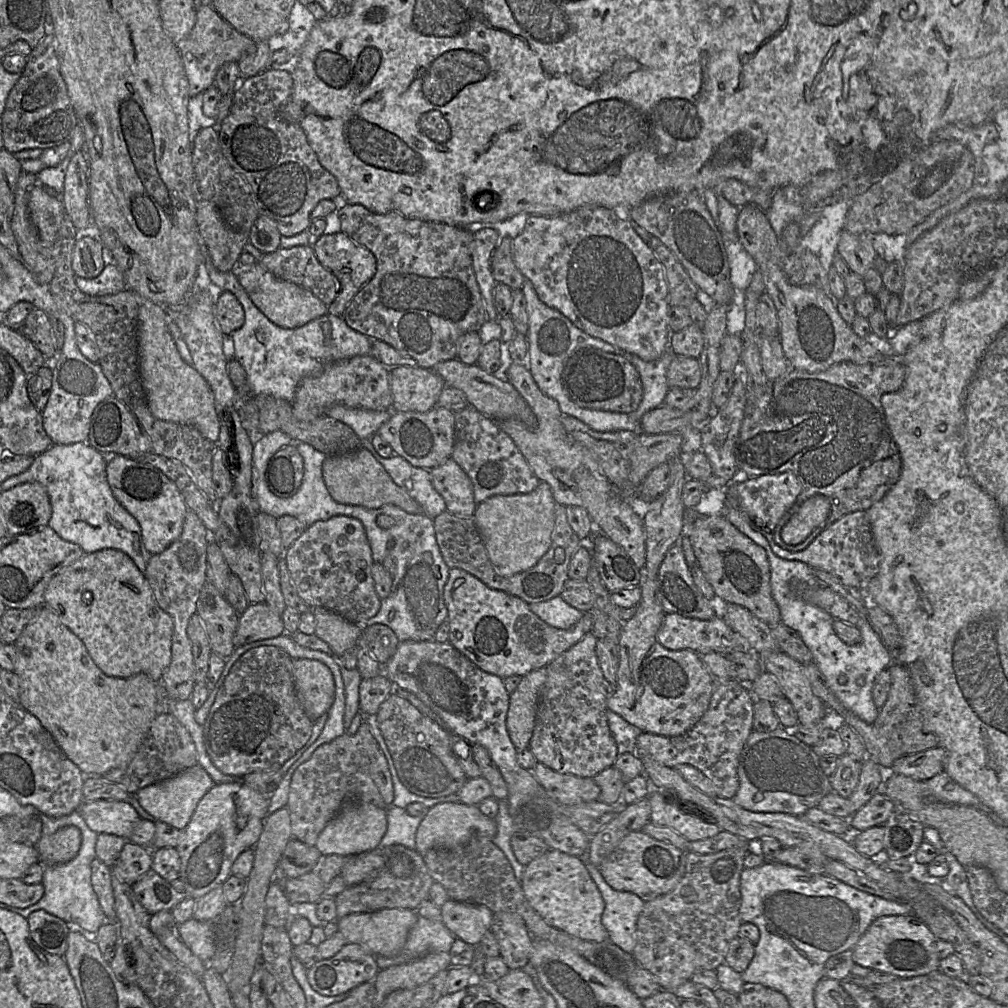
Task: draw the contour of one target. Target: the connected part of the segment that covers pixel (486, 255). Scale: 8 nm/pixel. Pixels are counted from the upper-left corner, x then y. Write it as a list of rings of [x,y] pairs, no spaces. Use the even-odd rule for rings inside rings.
[[[492,228],[473,230],[473,270],[484,301],[486,319],[491,321],[497,321],[499,318],[493,302],[493,287],[496,282],[491,269],[492,255],[499,240],[500,235]]]

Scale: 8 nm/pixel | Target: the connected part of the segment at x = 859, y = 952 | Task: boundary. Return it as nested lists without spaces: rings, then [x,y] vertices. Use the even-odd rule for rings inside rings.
[[[892,915],[877,918],[852,948],[857,965],[890,973],[898,978],[926,975],[939,969],[935,951],[936,938],[928,926],[915,915]]]

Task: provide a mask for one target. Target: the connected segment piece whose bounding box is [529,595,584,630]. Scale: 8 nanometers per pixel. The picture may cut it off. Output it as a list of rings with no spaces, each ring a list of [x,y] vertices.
[[[560,595],[544,602],[529,604],[529,609],[548,625],[558,629],[569,629],[584,612],[570,606]]]

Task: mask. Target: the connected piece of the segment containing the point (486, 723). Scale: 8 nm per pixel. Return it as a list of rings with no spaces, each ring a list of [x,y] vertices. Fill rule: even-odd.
[[[447,641],[400,642],[393,656],[384,664],[383,672],[393,683],[410,691],[437,714],[450,733],[462,736],[471,744],[485,747],[499,769],[508,789],[506,798],[512,819],[519,809],[535,797],[550,797],[531,770],[519,765],[517,749],[506,729],[509,695],[503,679],[481,670]]]

